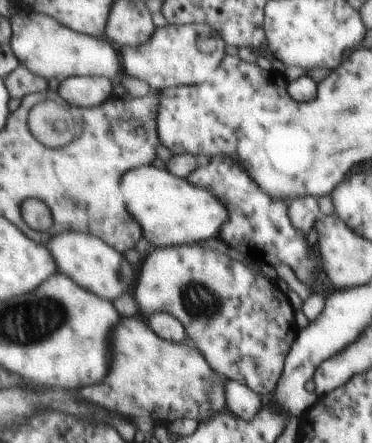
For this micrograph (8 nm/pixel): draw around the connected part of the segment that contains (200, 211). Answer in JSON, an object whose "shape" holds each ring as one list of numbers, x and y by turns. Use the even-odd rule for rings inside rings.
{"shape":[[142,166,130,170,122,178,124,206,128,214,140,224,142,236,155,247,175,247,182,244,194,244,196,240,208,240,218,235,227,212,224,206,212,198,208,192,190,186,182,178,174,178,164,168],[154,230,154,232,152,232]]}

